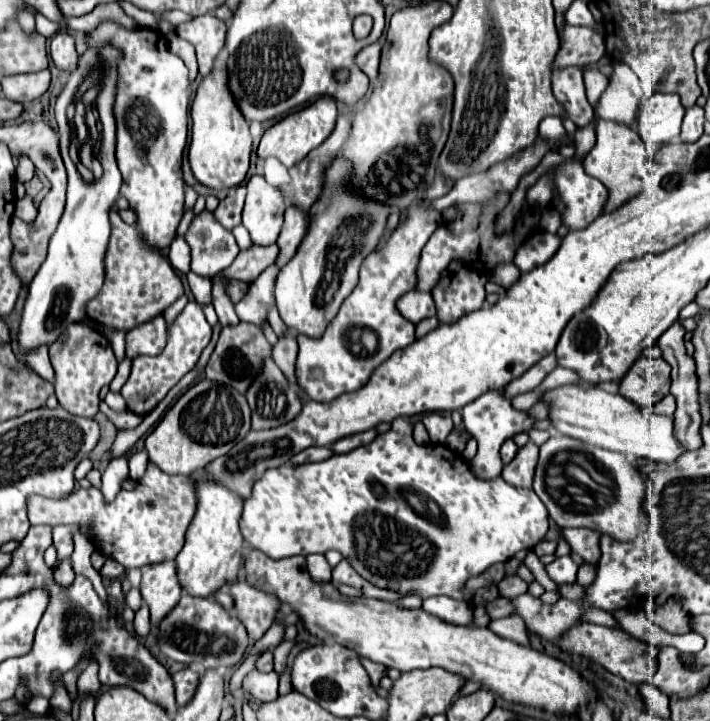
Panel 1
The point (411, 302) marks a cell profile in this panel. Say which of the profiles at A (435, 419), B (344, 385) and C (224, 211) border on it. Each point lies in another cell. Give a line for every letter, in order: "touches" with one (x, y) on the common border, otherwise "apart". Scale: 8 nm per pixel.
A: apart
B: touches (398, 309)
C: apart

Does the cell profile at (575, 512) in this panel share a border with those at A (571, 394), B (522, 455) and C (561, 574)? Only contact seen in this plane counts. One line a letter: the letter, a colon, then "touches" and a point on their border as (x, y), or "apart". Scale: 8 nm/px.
A: touches (579, 440)
B: touches (536, 467)
C: apart

